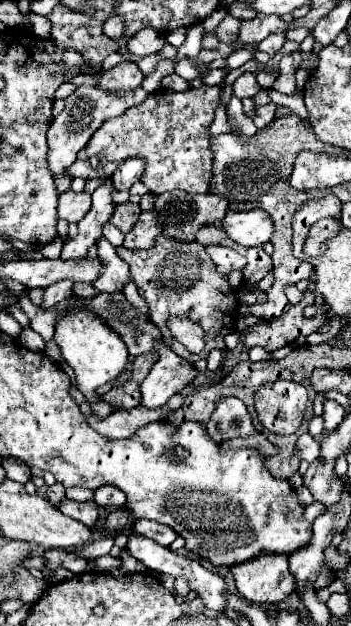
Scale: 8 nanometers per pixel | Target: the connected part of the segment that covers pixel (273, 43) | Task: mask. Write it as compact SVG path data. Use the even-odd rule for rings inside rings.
M274 33L274 35L268 35L264 41L260 41L260 43L258 43L258 49L260 49L260 51L264 51L264 53L268 53L270 57L274 57L274 55L282 49L284 41L286 41L286 37L284 37L284 35Z

